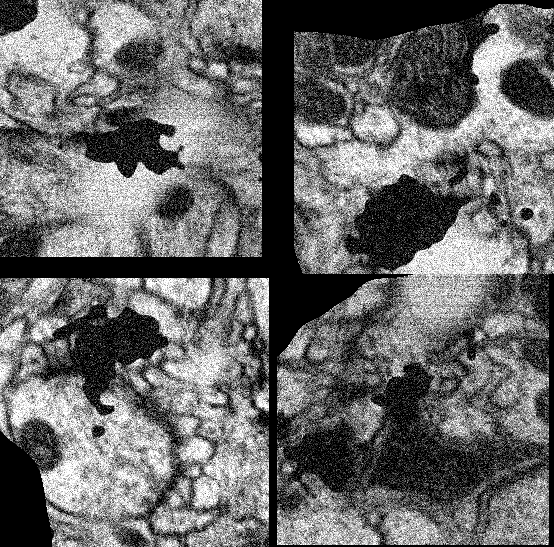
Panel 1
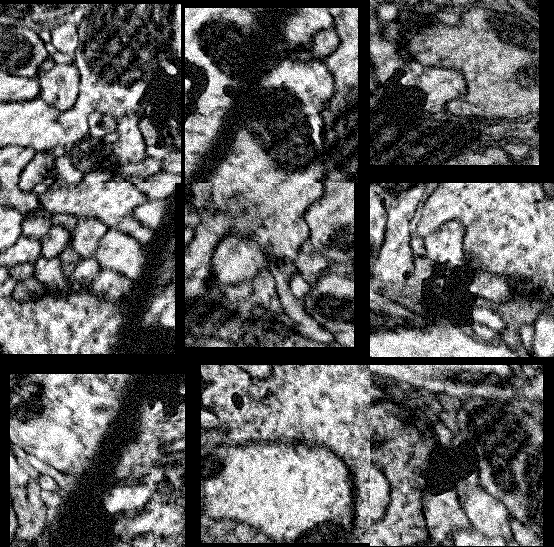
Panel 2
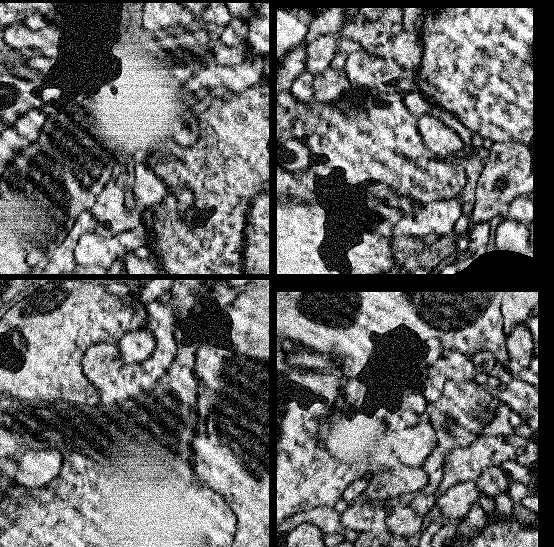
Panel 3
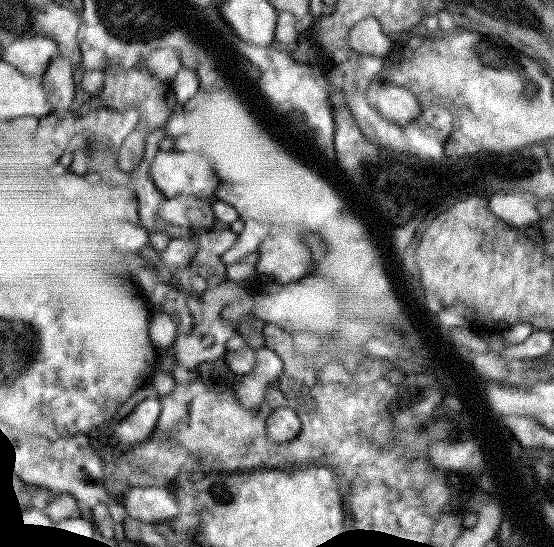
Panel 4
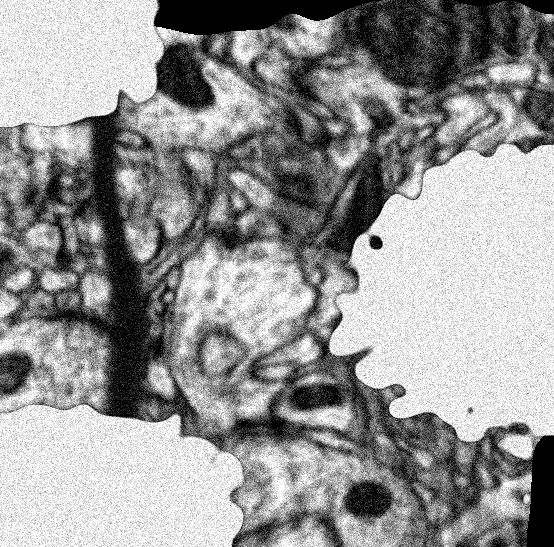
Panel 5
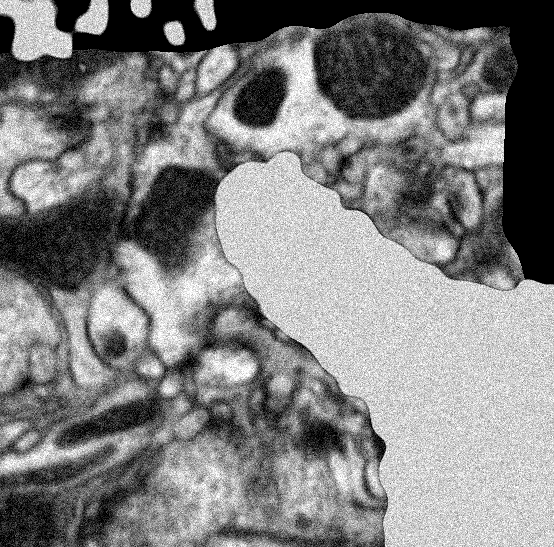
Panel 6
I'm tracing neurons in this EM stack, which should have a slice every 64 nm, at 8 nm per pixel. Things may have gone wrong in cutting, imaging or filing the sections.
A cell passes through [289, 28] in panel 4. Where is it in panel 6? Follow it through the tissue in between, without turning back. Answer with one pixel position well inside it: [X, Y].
[185, 91]

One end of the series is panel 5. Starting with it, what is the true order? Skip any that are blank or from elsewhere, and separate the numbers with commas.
5, 1, 2, 6, 3, 4

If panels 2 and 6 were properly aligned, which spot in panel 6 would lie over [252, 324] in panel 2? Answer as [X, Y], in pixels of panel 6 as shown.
[229, 419]

